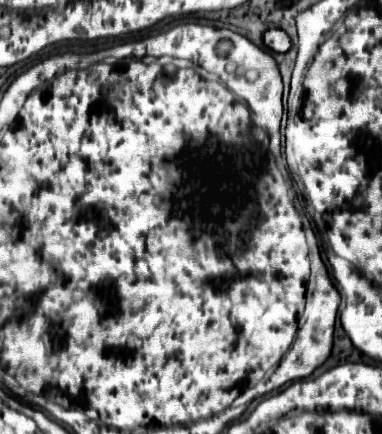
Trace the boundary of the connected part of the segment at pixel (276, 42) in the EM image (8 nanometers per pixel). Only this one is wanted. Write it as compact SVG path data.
M272 28L272 30L268 30L266 34L264 34L264 44L270 48L270 50L274 50L274 52L288 52L290 50L290 38L288 38L288 34L284 32L284 30L278 30L278 28Z

